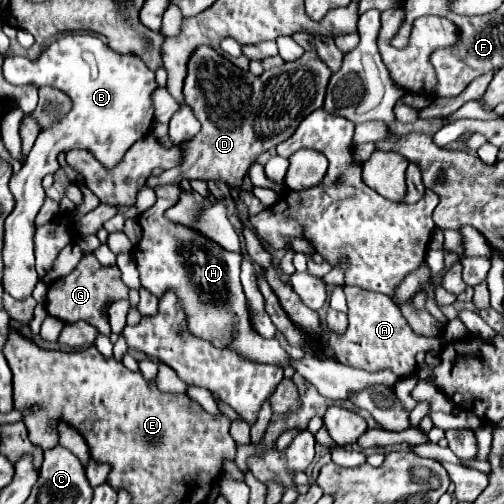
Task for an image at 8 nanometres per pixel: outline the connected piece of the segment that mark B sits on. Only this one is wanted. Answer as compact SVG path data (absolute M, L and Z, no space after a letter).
M86 32L62 34L46 50L42 50L38 60L28 60L28 58L22 58L22 56L6 56L2 70L4 70L6 82L10 82L14 86L54 86L54 88L62 90L64 94L68 94L70 100L72 100L72 110L64 118L60 118L56 124L52 124L48 128L42 128L34 148L26 156L26 164L10 180L10 190L16 196L16 208L8 216L6 234L4 234L4 250L2 250L4 290L14 298L28 298L32 294L36 282L40 280L36 270L34 270L32 238L34 238L34 232L36 232L34 220L36 220L36 214L40 212L42 202L44 202L42 178L46 174L56 174L56 170L60 168L58 154L66 154L72 148L90 150L94 154L94 158L104 168L114 168L124 158L126 150L136 140L144 138L150 132L150 126L154 122L154 108L152 108L150 96L156 90L156 80L154 80L154 72L150 68L146 68L146 64L142 60L136 60L136 56L120 56L120 54L112 52L112 48L102 38L86 34Z

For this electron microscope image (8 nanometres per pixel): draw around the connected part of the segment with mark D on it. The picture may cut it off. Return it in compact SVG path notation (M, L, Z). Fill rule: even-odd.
M198 48L188 62L188 76L184 80L184 98L186 104L192 108L194 116L198 118L198 122L202 124L202 130L190 142L184 142L182 146L184 160L180 168L162 172L160 176L151 175L146 184L150 188L156 188L160 184L179 184L182 178L188 178L188 180L206 180L206 182L220 180L240 188L244 176L250 170L252 160L256 160L262 152L278 146L280 142L288 140L300 126L300 120L308 116L308 112L322 108L330 74L332 74L330 68L316 56L314 50L304 52L304 56L296 62L286 62L280 68L272 68L260 76L254 76L252 72L236 68L232 62L222 58L212 48Z

